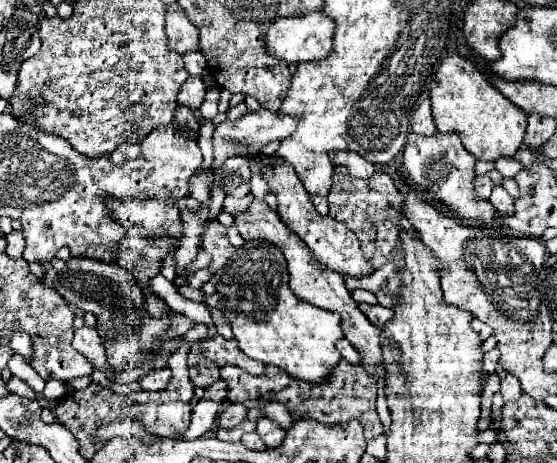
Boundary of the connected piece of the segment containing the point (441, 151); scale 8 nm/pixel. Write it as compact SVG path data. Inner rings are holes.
M411 134L407 138L407 146L403 150L403 164L409 170L411 178L425 190L433 192L433 200L453 208L461 218L469 220L483 220L491 222L495 216L495 210L489 200L477 198L473 194L473 178L475 178L475 162L477 158L469 154L459 138L455 134L433 134L433 136L421 136L421 134Z

